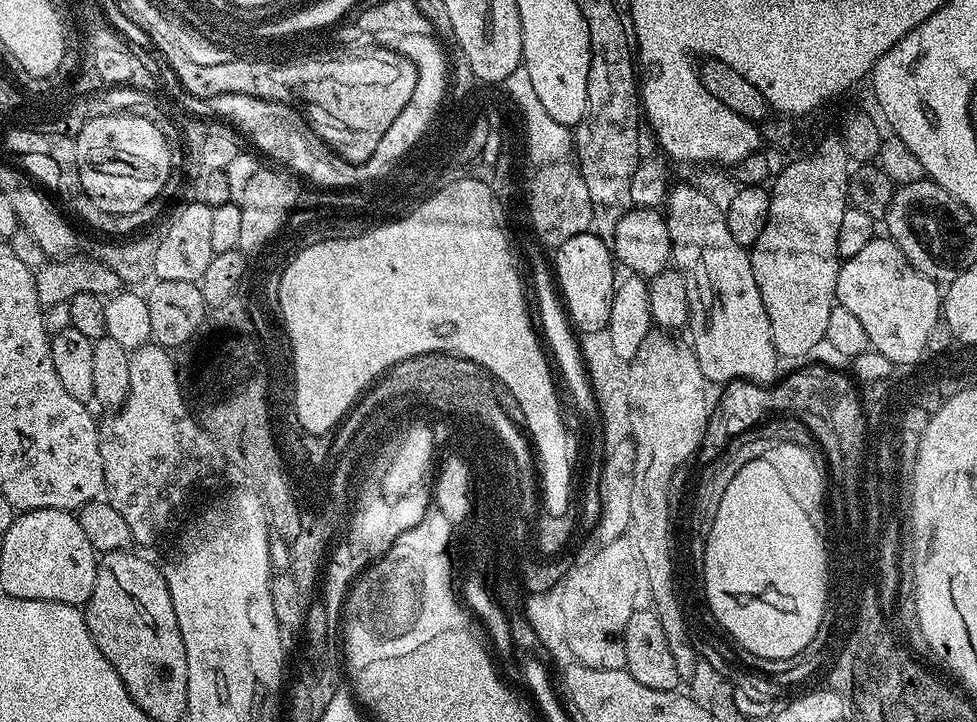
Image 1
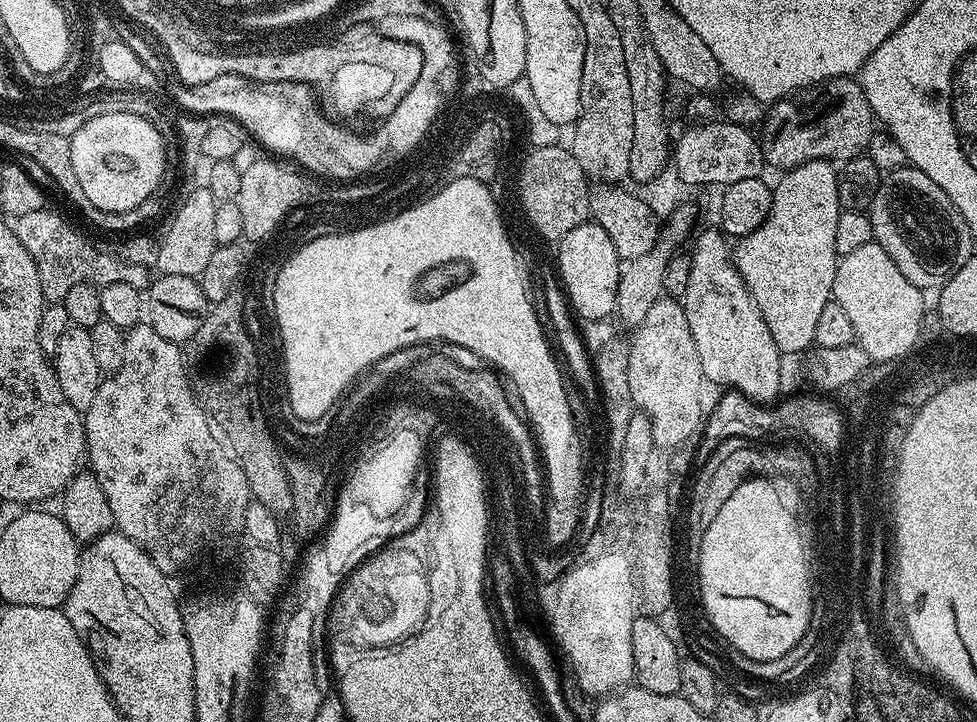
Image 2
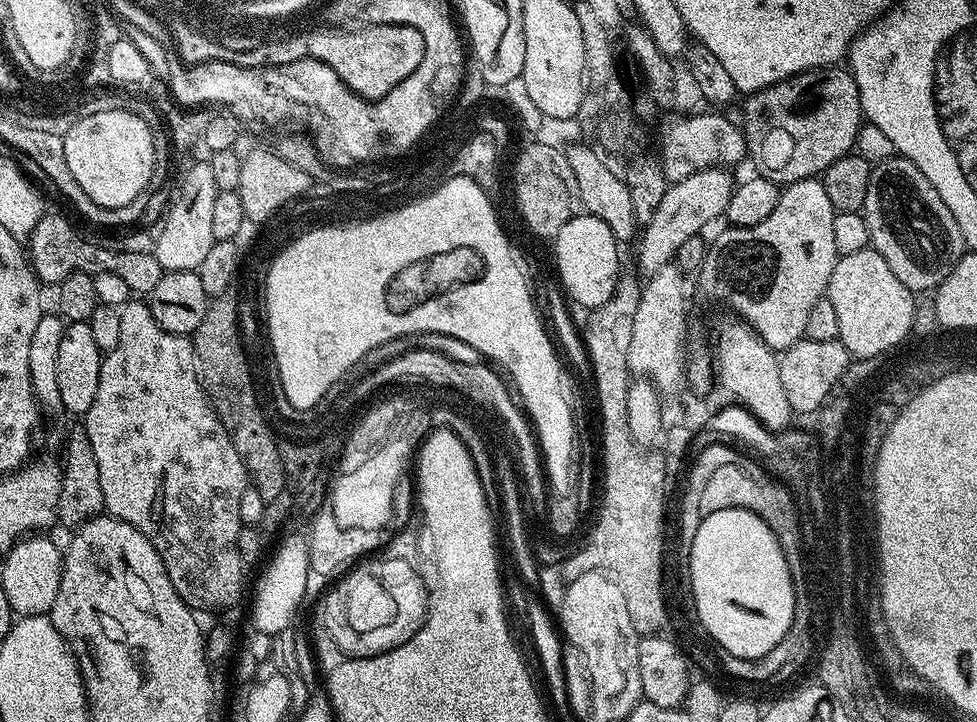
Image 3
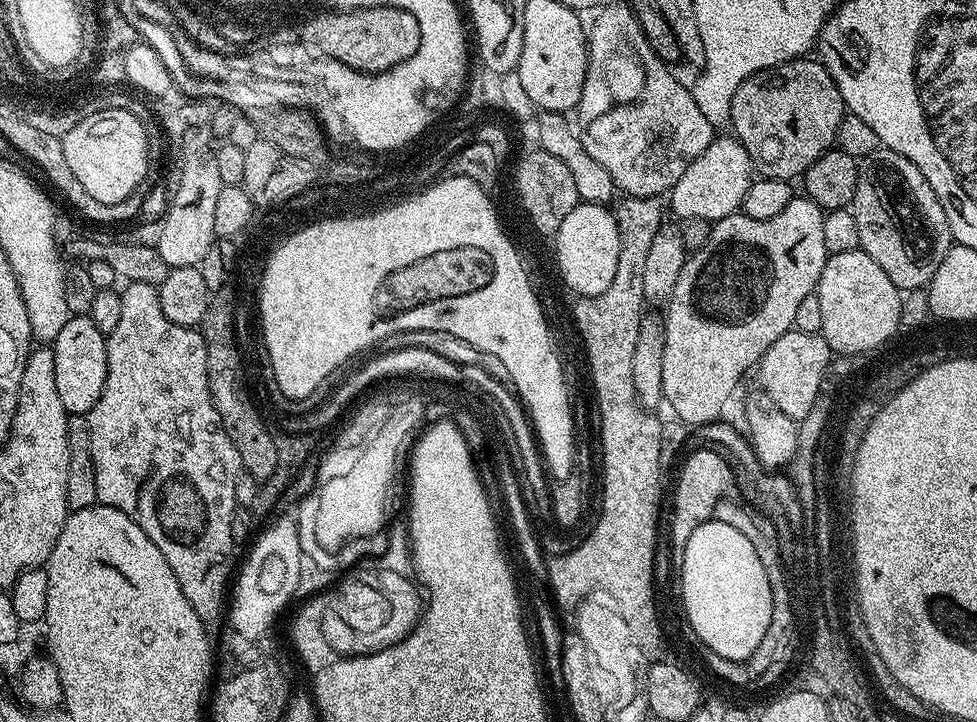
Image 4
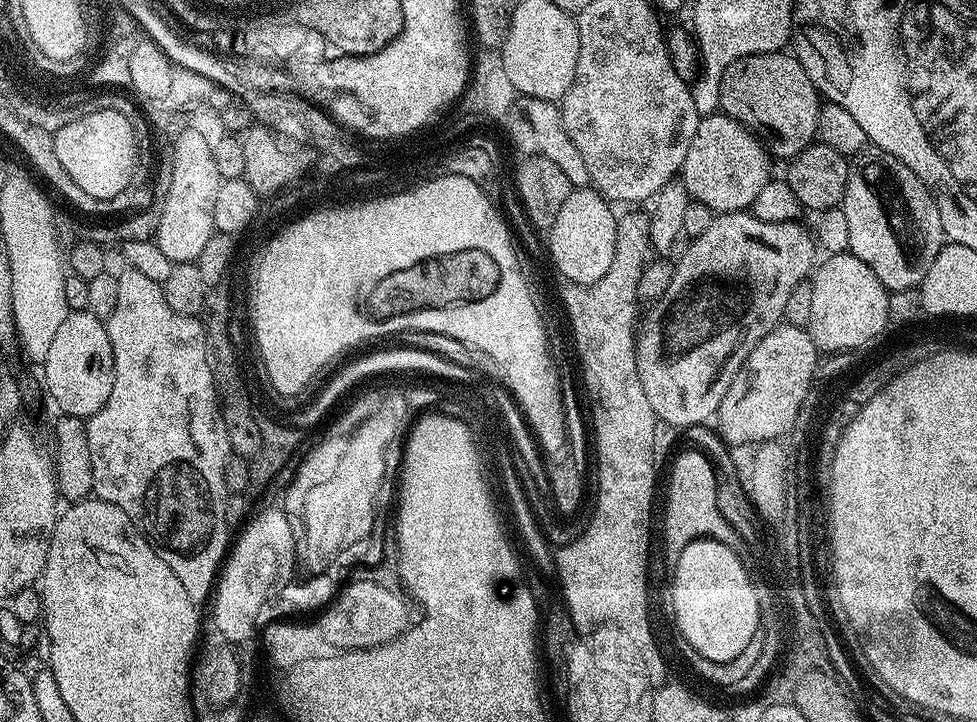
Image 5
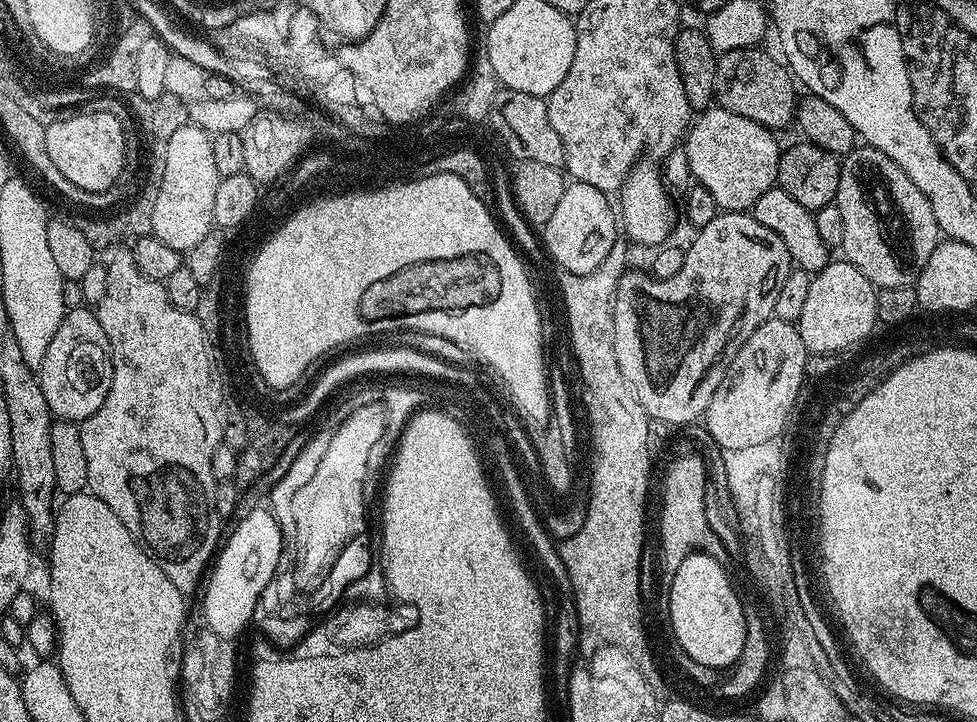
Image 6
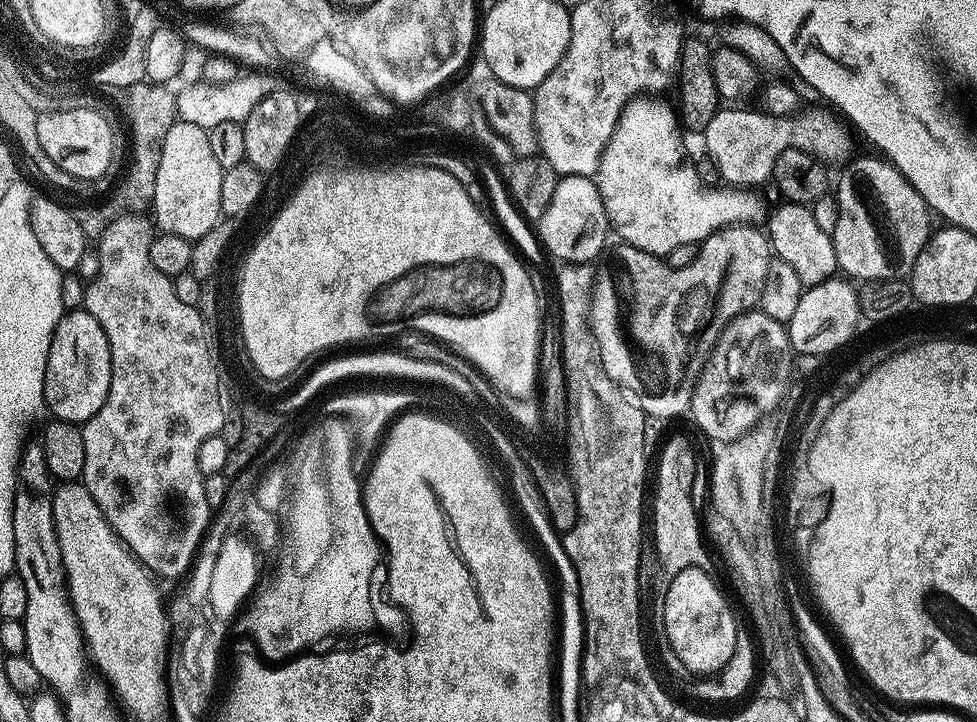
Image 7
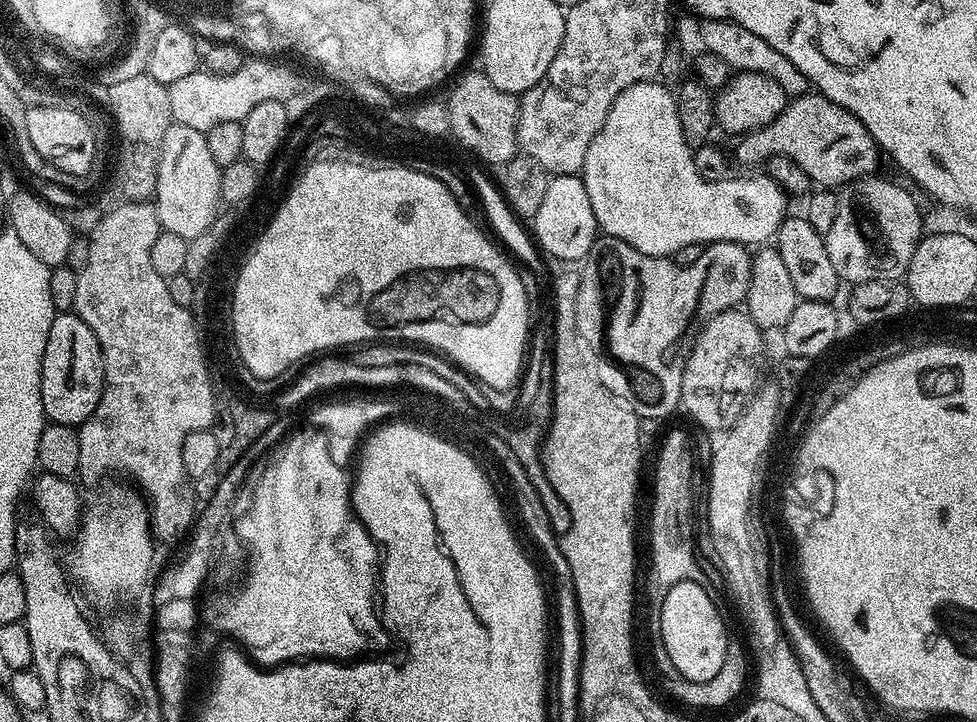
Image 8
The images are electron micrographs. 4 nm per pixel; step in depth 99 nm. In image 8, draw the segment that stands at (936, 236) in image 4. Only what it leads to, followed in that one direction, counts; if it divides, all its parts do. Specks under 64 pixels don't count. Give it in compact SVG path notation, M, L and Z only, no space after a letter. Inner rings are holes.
M880 175L852 180L839 189L838 214L834 226L830 226L824 236L824 245L834 270L842 278L855 281L901 279L921 242L920 208L915 198L902 185Z

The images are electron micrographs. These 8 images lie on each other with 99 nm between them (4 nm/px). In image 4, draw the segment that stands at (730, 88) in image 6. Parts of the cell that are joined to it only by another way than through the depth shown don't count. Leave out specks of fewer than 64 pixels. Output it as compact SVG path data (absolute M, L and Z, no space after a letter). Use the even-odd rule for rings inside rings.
M801 58L746 78L742 86L738 86L728 113L732 119L731 131L742 142L742 146L746 146L755 171L770 180L792 182L795 181L795 176L796 179L803 177L804 171L814 166L822 153L837 143L846 109L834 78L830 78L819 59Z

